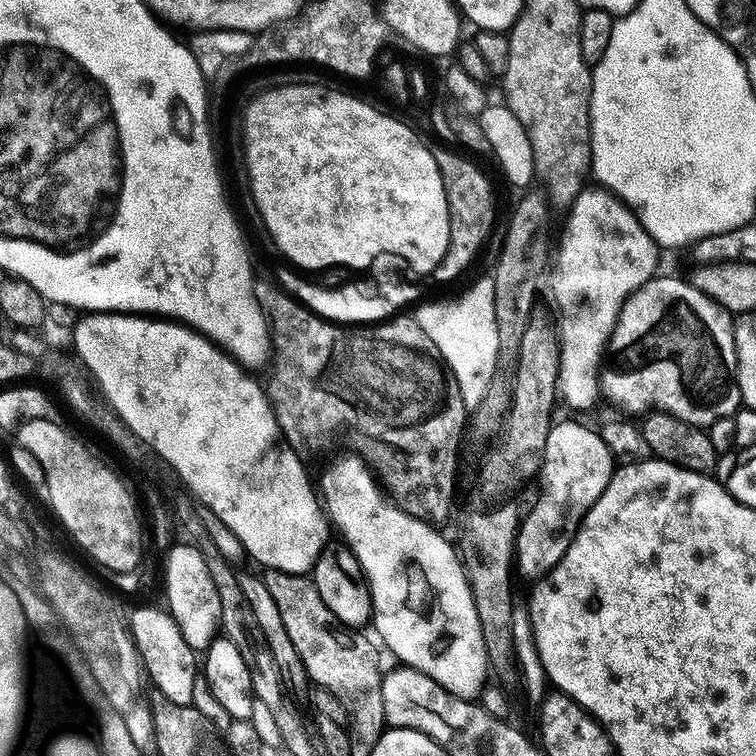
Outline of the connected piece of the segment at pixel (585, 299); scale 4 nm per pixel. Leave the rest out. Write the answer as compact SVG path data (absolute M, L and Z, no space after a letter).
M593 186L592 189L589 187L587 191L581 190L576 199L572 201L570 207L567 209L568 221L564 224L564 237L559 237L558 247L554 252L554 259L550 264L550 271L546 276L546 292L552 295L552 304L556 307L556 322L554 321L555 331L558 333L558 341L560 348L560 372L559 372L559 385L558 385L558 396L561 401L564 400L572 408L577 408L578 411L584 412L587 408L592 408L596 404L596 399L601 399L602 389L600 386L600 373L602 371L602 365L606 360L606 349L609 340L612 338L612 331L616 329L616 323L620 317L620 311L622 306L630 298L630 294L634 294L640 289L640 287L648 280L653 279L657 275L658 269L656 269L656 263L660 260L662 255L661 249L656 243L650 238L647 227L638 222L636 215L626 207L624 203L613 196L607 189Z

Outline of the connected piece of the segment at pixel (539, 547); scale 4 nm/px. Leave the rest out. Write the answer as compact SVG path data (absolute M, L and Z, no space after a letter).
M572 420L553 423L546 440L540 471L540 480L543 480L544 488L530 512L527 511L523 515L516 536L514 566L519 577L521 575L532 580L531 582L539 581L561 561L563 554L566 554L566 550L569 549L570 542L575 538L581 521L589 512L590 506L594 506L594 502L602 496L602 491L606 490L615 469L615 456L606 446L603 435L597 429L594 431L590 427Z

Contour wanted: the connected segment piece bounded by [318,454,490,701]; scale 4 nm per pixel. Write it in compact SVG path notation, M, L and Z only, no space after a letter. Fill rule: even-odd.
M347 454L348 456L340 456L333 464L328 464L324 468L324 473L320 476L320 484L318 480L318 495L322 501L322 507L330 521L331 527L340 531L339 539L348 545L348 549L354 554L354 558L358 558L358 566L362 566L364 576L368 579L368 589L370 590L370 598L372 599L372 618L371 627L376 627L376 632L380 635L379 643L389 648L394 655L397 656L401 665L418 670L422 674L426 674L430 678L434 678L434 682L438 682L438 686L442 686L446 690L450 690L450 694L454 694L463 700L475 701L479 697L480 691L484 688L486 681L490 676L490 667L486 652L486 642L483 641L482 626L479 624L478 612L475 609L474 598L471 594L471 588L468 585L467 574L464 572L464 566L461 564L461 558L457 549L427 520L420 520L417 516L411 516L408 511L400 507L399 504L390 499L389 493L382 487L381 481L377 479L368 463L358 454Z

